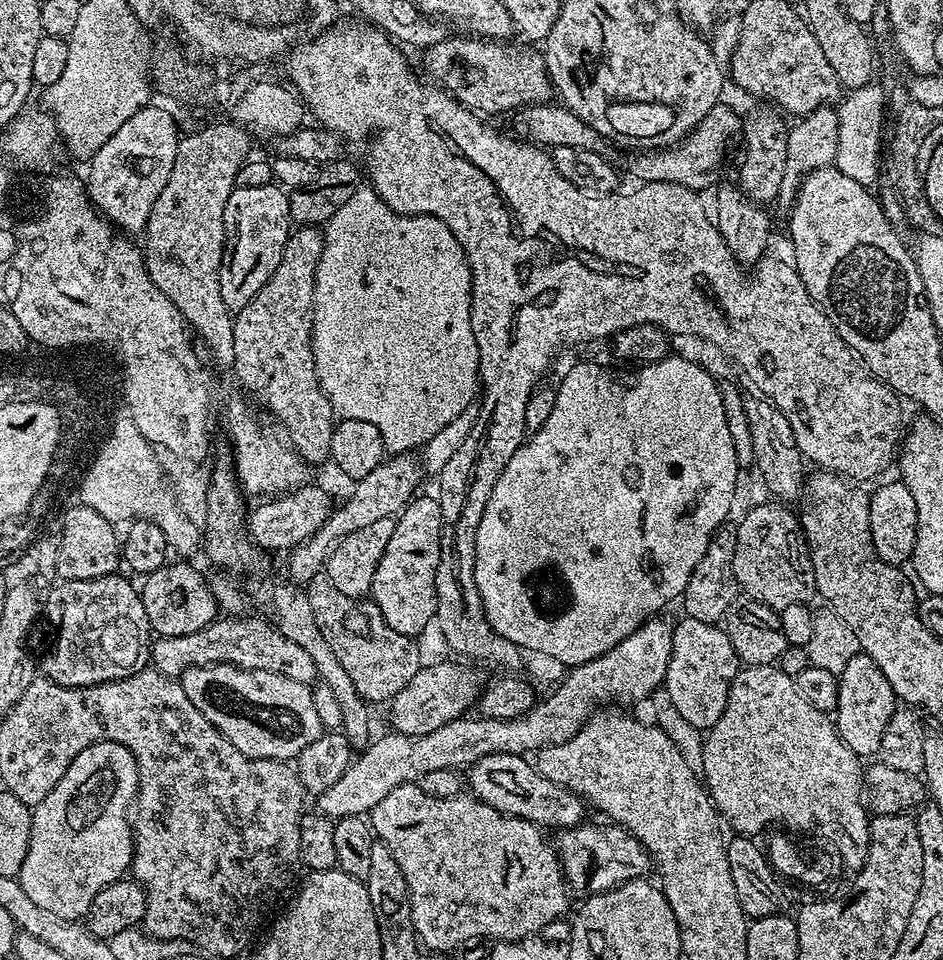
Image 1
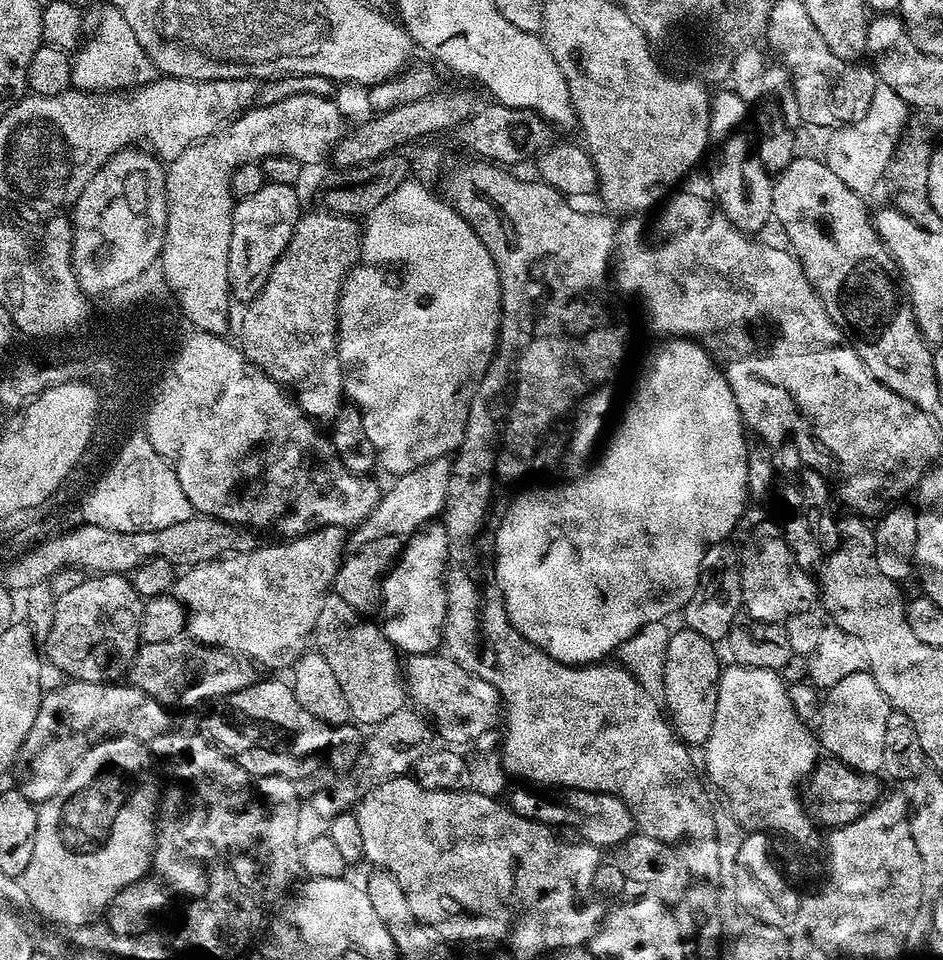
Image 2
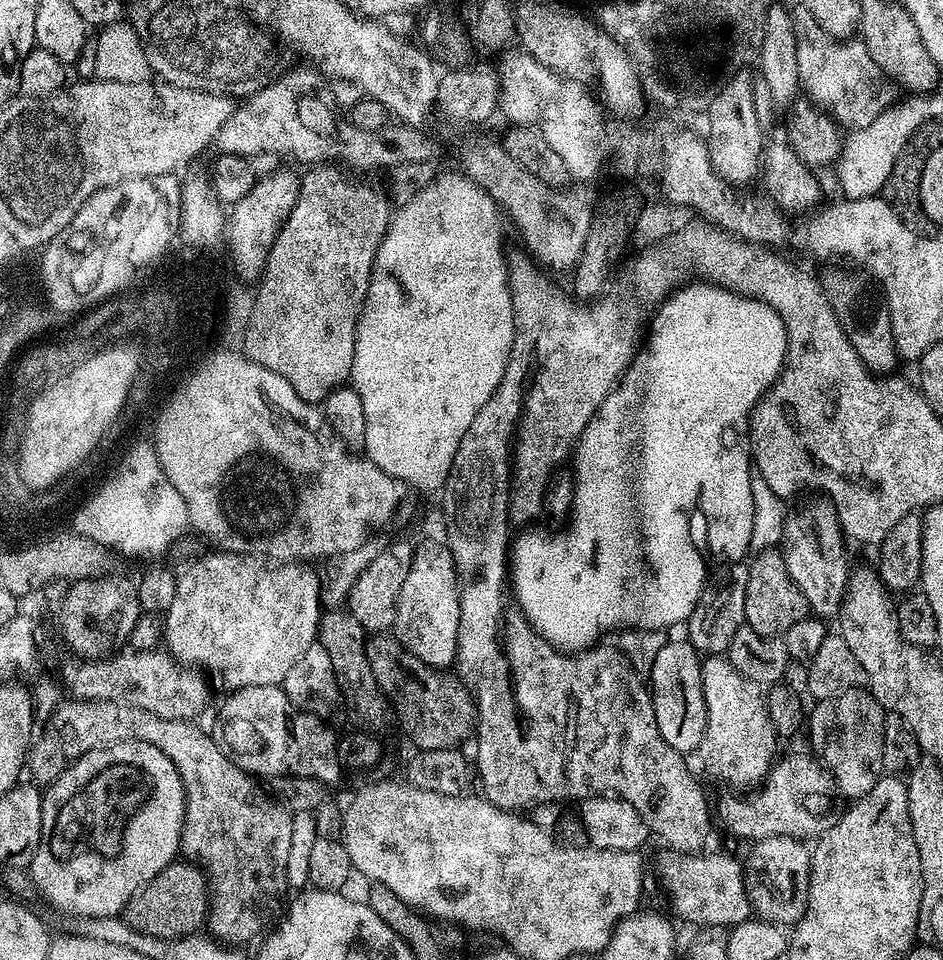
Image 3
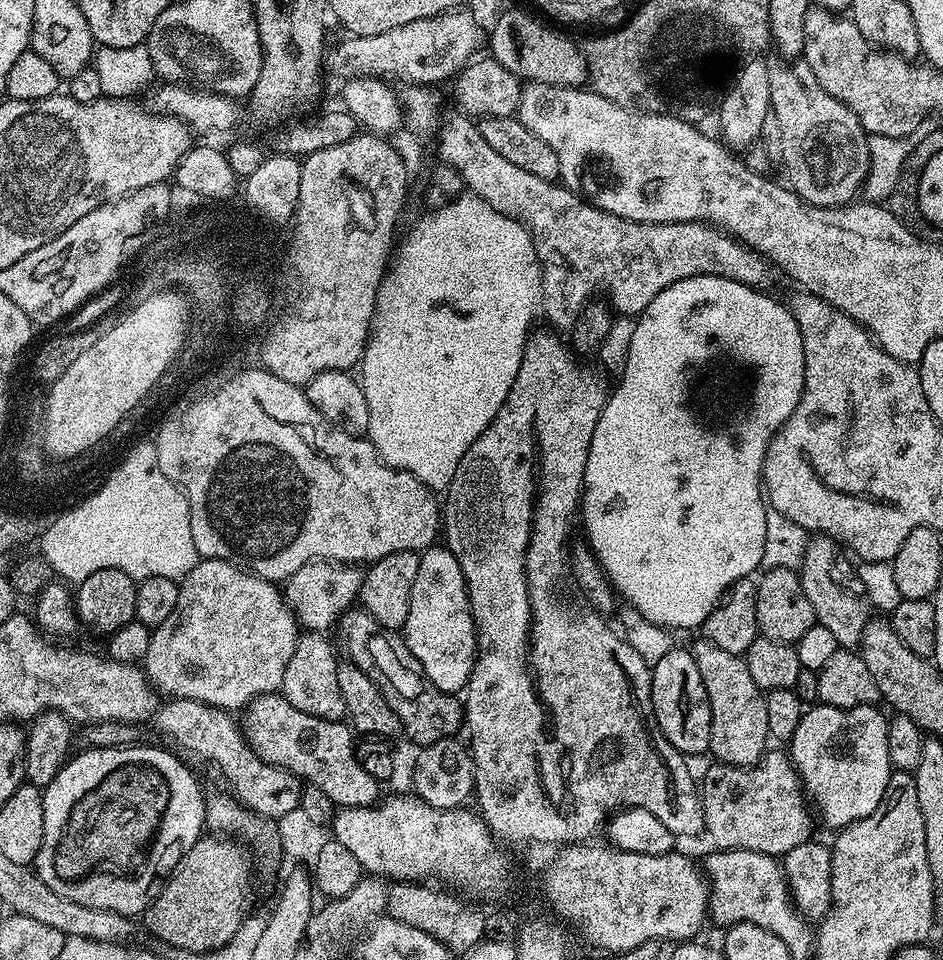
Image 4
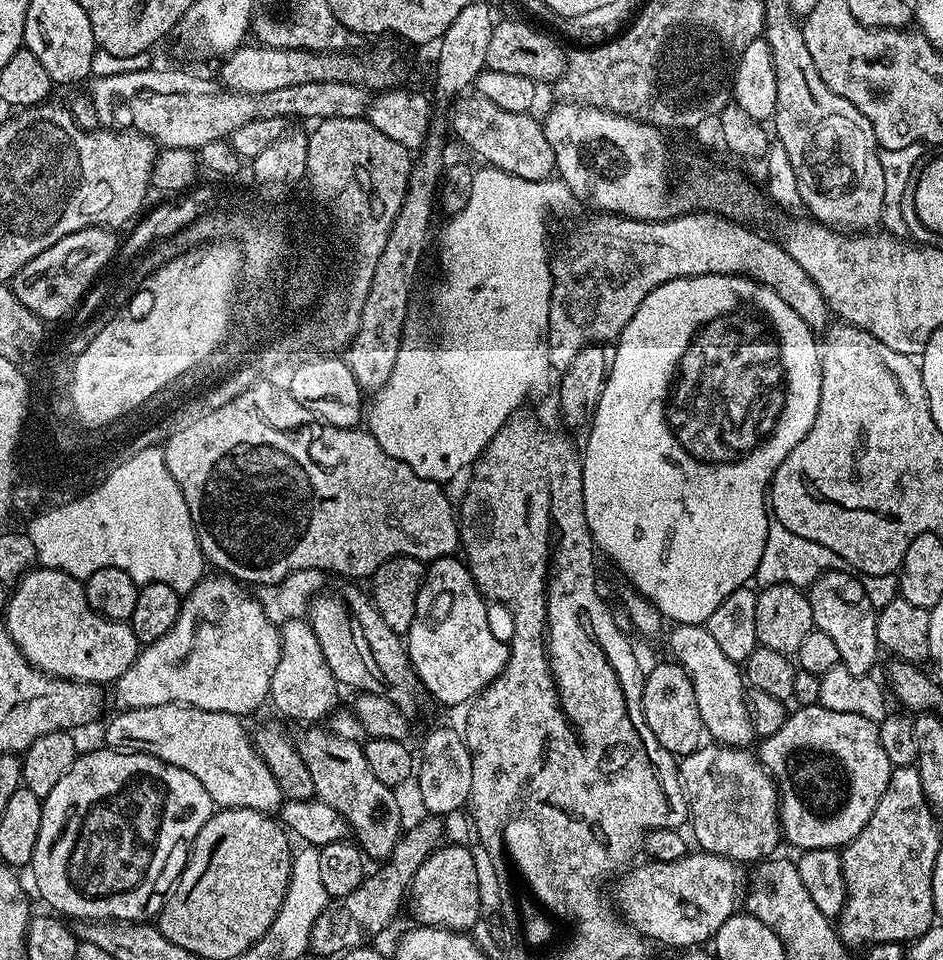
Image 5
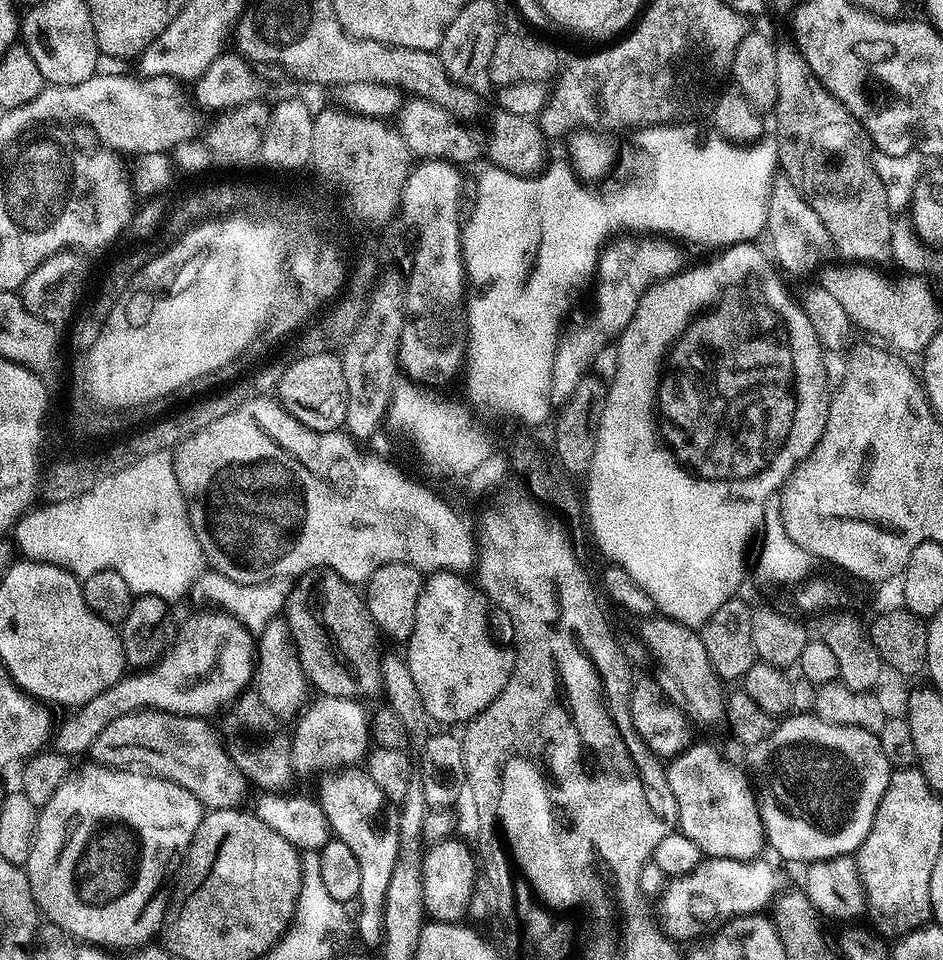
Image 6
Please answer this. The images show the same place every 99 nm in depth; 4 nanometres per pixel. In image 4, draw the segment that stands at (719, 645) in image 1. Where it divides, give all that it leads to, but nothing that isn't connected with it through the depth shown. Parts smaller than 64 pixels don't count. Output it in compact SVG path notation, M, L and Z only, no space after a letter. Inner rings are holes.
M673 646L661 660L651 665L652 713L662 735L685 757L700 756L709 751L712 742L712 711L696 665L695 655L680 646Z

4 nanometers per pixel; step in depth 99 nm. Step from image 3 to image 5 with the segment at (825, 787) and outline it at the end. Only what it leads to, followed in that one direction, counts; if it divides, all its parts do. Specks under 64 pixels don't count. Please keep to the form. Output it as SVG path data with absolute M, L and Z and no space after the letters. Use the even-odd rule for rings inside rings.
M715 742L705 743L697 752L691 752L679 761L680 782L688 797L688 811L692 832L701 849L713 852L715 856L725 856L727 860L763 861L779 844L782 844L780 809L778 807L777 781L766 771L763 764L751 751L738 748L725 748Z

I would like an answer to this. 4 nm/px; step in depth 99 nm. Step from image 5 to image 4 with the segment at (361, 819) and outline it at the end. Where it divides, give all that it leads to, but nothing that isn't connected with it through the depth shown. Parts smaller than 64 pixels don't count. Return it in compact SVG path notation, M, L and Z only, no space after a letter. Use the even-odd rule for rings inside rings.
M269 694L259 696L252 700L243 709L242 731L248 745L266 763L273 764L278 768L285 768L292 775L299 777L301 781L318 786L326 798L332 800L333 805L340 808L366 808L375 805L381 799L382 793L376 777L365 770L363 763L356 760L356 748L352 745L354 732L347 723L339 720L323 720L317 716L306 714L294 706L282 694Z

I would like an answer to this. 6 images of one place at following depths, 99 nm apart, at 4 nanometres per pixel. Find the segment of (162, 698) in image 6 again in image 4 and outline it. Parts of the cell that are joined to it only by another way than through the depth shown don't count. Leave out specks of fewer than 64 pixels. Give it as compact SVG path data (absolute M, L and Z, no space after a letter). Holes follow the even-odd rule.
M197 559L196 565L189 570L188 575L179 581L180 593L178 602L166 618L148 637L148 649L142 661L142 671L149 681L157 689L165 688L173 697L181 700L197 700L203 704L209 704L211 708L223 708L225 710L243 709L252 700L259 696L275 693L283 685L286 666L290 662L290 654L294 654L298 639L298 625L292 614L292 609L284 602L281 589L273 581L264 580L261 576L255 576L252 572L245 570L239 563L230 560L206 560Z

